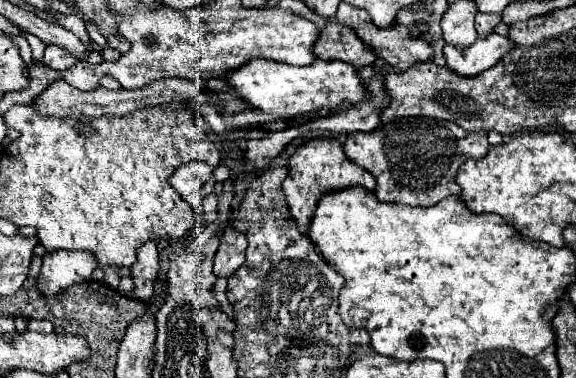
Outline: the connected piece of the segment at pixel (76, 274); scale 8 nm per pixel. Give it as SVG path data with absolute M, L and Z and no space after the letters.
M58 250L58 254L46 254L38 276L38 292L56 296L74 284L90 280L94 270L94 258L82 250Z

